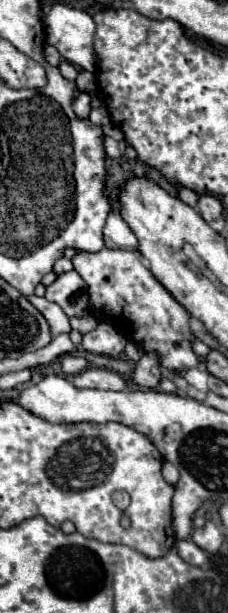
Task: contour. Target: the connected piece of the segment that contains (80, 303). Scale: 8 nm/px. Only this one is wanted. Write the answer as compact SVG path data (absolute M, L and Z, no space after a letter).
M76 271L62 273L50 287L46 287L46 299L58 303L68 317L88 315L88 293Z

